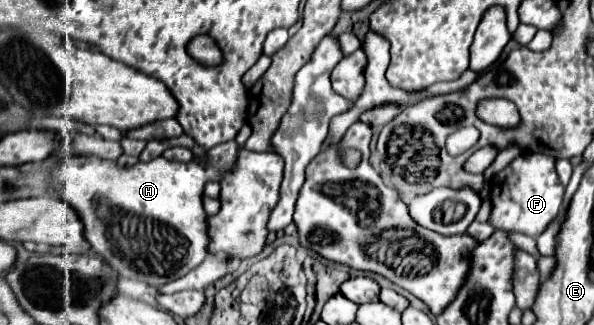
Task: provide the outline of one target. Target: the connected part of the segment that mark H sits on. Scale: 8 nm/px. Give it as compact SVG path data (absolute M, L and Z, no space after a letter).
M228 141L206 151L206 165L200 161L180 163L168 161L166 157L156 157L148 163L138 161L134 167L120 169L116 161L96 161L96 157L68 157L64 165L56 171L58 197L66 203L72 203L72 209L80 213L84 221L86 241L98 255L104 255L110 261L110 267L118 271L120 277L138 279L150 287L162 287L174 279L184 277L188 271L198 267L208 255L208 247L212 243L208 233L208 215L202 205L204 187L210 181L222 181L226 173L230 173L238 163L238 145L236 141Z

